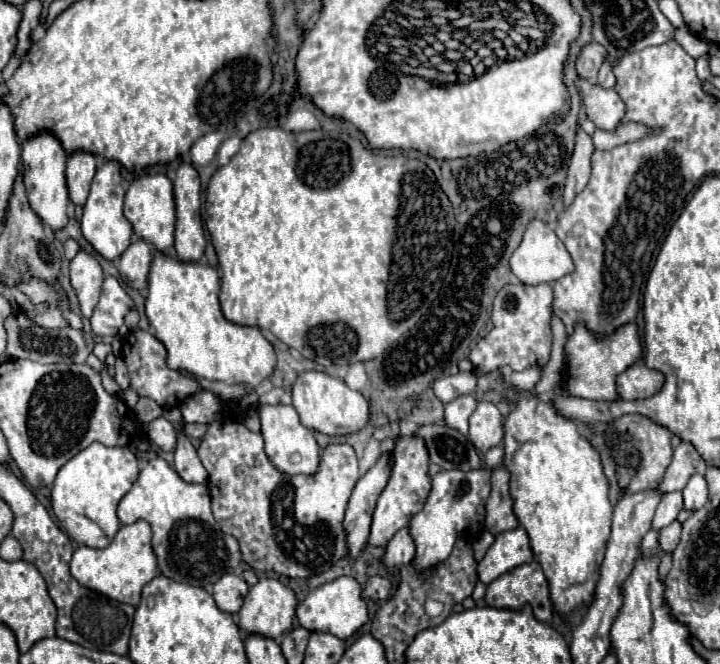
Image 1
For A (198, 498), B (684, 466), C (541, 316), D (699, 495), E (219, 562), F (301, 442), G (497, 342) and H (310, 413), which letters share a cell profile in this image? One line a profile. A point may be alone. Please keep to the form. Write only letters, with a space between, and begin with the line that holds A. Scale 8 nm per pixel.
A E
B
C G
D
F
H

